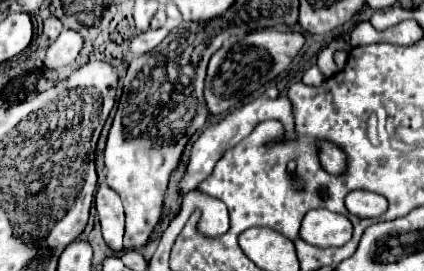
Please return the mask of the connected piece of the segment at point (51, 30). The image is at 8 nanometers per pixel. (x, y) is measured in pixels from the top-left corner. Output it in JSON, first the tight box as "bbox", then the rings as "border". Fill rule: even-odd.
{"bbox":[43,16,64,42],"border":[[[48,16],[43,21],[43,34],[48,38],[50,42],[53,42],[58,38],[58,34],[64,30],[62,22],[56,16]]]}

